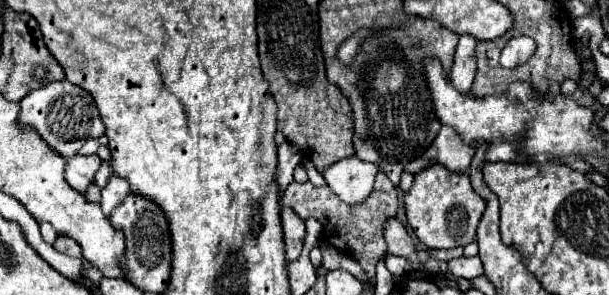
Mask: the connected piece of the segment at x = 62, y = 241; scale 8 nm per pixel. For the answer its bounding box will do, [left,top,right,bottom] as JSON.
[53,237,81,257]

